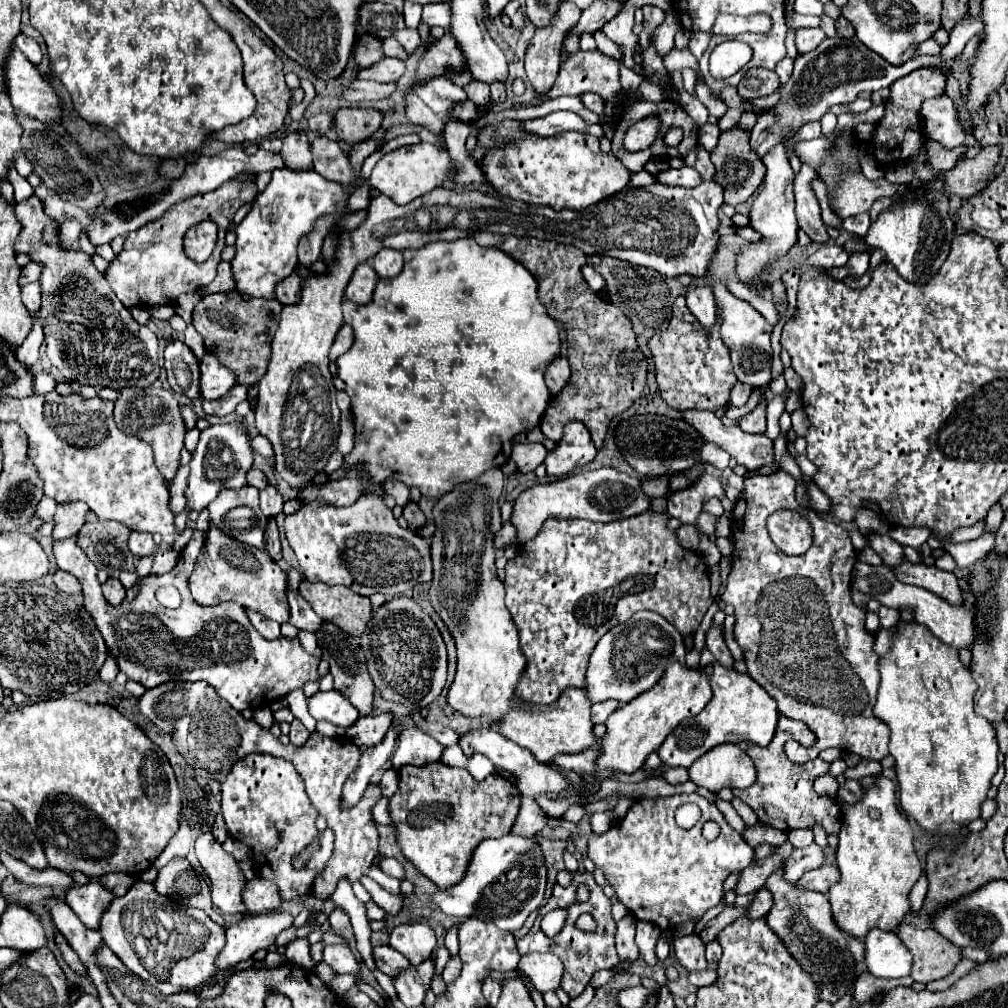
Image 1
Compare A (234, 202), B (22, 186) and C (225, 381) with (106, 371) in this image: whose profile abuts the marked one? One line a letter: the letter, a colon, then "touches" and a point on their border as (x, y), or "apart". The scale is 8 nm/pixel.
A: touches (115, 293)
B: touches (24, 200)
C: apart

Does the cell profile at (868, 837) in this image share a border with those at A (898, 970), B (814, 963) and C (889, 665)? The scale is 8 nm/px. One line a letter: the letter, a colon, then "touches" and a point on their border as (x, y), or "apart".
A: touches (876, 929)
B: touches (832, 917)
C: touches (898, 799)

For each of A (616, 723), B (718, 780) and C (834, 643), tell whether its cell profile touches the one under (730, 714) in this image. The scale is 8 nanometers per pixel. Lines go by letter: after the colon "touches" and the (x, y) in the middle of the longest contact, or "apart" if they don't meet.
A: touches (692, 716)
B: touches (711, 749)
C: touches (765, 690)

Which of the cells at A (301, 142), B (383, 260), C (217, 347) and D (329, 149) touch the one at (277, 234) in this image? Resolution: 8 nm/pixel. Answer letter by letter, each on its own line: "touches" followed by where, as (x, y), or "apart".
A: touches (297, 171)
B: apart
C: touches (252, 297)
D: touches (327, 178)

